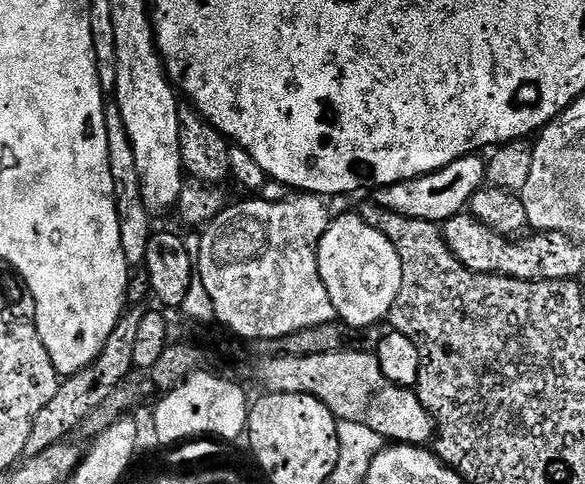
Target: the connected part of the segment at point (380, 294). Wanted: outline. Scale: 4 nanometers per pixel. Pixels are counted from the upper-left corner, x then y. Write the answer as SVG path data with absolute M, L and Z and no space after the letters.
M347 213L330 222L317 249L317 262L332 306L344 324L358 331L370 328L383 321L393 309L402 287L402 260L394 244L362 220L360 214Z

